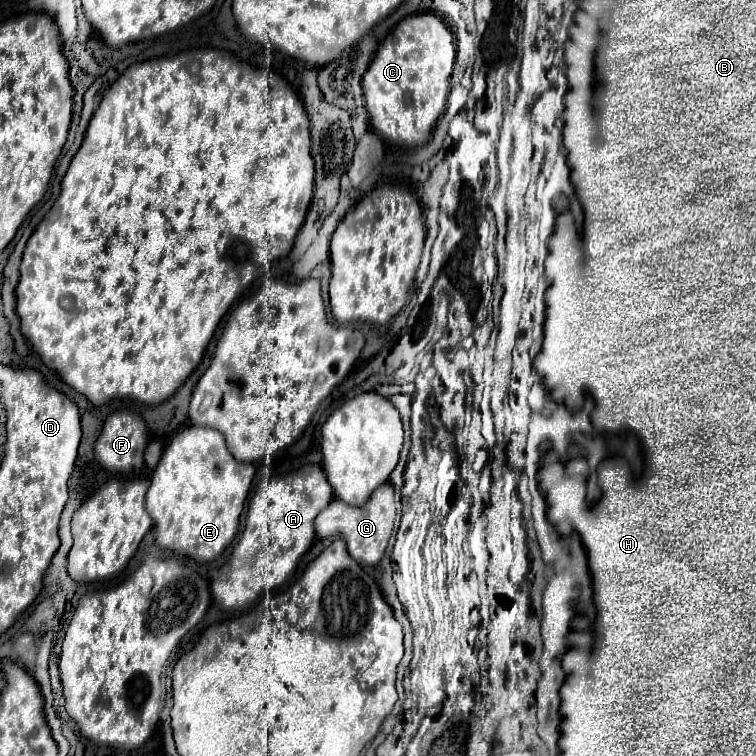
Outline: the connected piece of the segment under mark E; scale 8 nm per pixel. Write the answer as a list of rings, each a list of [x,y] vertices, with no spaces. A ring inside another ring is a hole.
[[[188,427],[172,437],[146,495],[160,549],[186,555],[198,563],[214,561],[236,537],[240,513],[254,477],[252,463],[238,463],[226,449],[224,435],[212,427]]]

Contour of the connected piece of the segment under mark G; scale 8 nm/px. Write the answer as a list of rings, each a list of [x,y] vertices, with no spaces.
[[[384,483],[372,493],[370,501],[366,505],[362,505],[362,507],[352,507],[352,505],[346,505],[344,501],[332,499],[330,505],[314,519],[314,529],[316,529],[318,539],[328,539],[332,535],[340,535],[346,541],[350,555],[360,565],[374,567],[374,565],[380,563],[380,559],[382,559],[382,555],[386,551],[388,539],[392,535],[394,517],[396,517],[394,487],[390,483]]]

